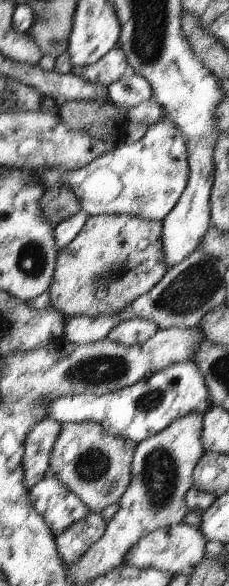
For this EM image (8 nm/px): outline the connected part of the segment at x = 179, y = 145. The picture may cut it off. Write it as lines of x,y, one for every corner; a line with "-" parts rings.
167,119
148,126
138,142
120,140
115,149
84,168
71,172
53,168
36,173
45,190
61,184
69,186
89,216
129,214
160,222
172,211
191,178
186,141
180,129

